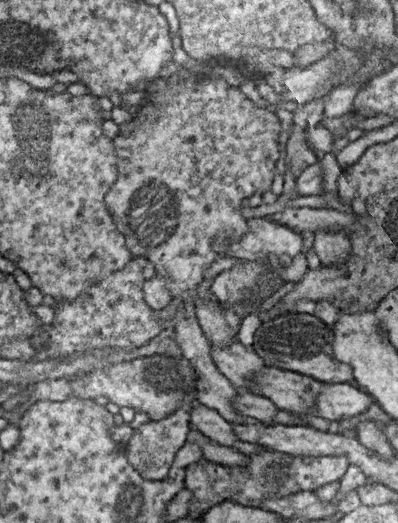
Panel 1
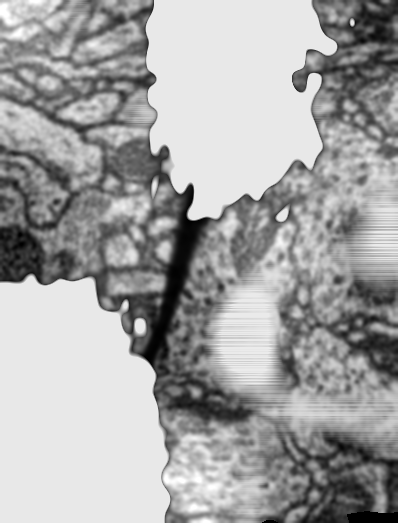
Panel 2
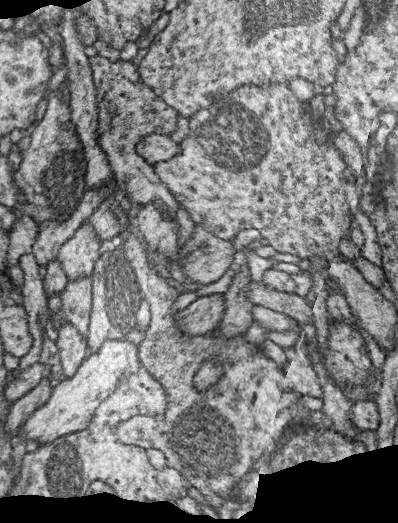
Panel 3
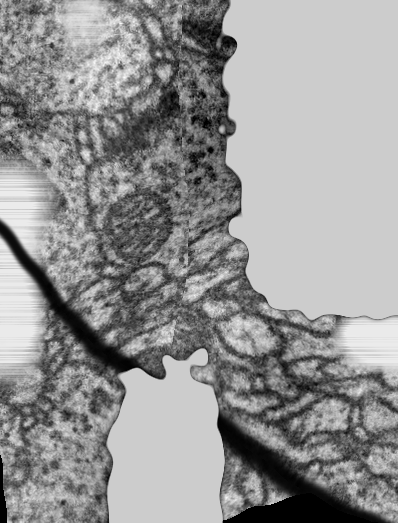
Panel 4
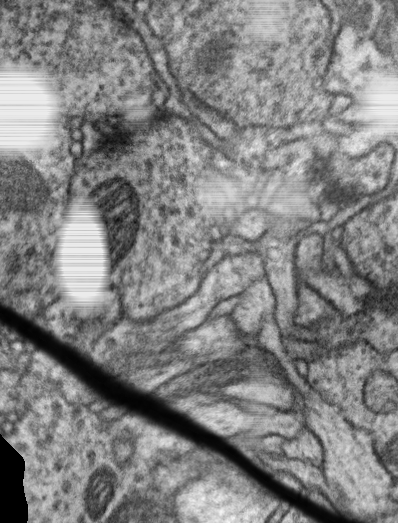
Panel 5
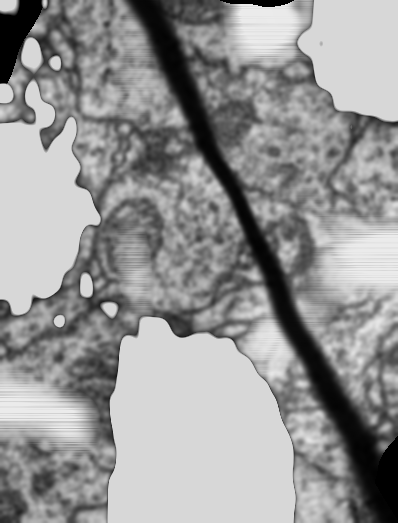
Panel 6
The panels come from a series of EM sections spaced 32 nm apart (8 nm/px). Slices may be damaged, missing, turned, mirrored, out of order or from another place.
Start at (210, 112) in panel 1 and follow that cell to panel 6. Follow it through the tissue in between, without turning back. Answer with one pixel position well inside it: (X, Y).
(168, 229)

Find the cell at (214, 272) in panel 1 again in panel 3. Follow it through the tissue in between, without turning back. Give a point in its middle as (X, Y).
(185, 223)

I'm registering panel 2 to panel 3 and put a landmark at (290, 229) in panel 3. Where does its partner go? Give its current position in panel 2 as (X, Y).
(195, 323)

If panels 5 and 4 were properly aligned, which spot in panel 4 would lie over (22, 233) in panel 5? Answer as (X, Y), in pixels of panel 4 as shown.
(44, 240)

